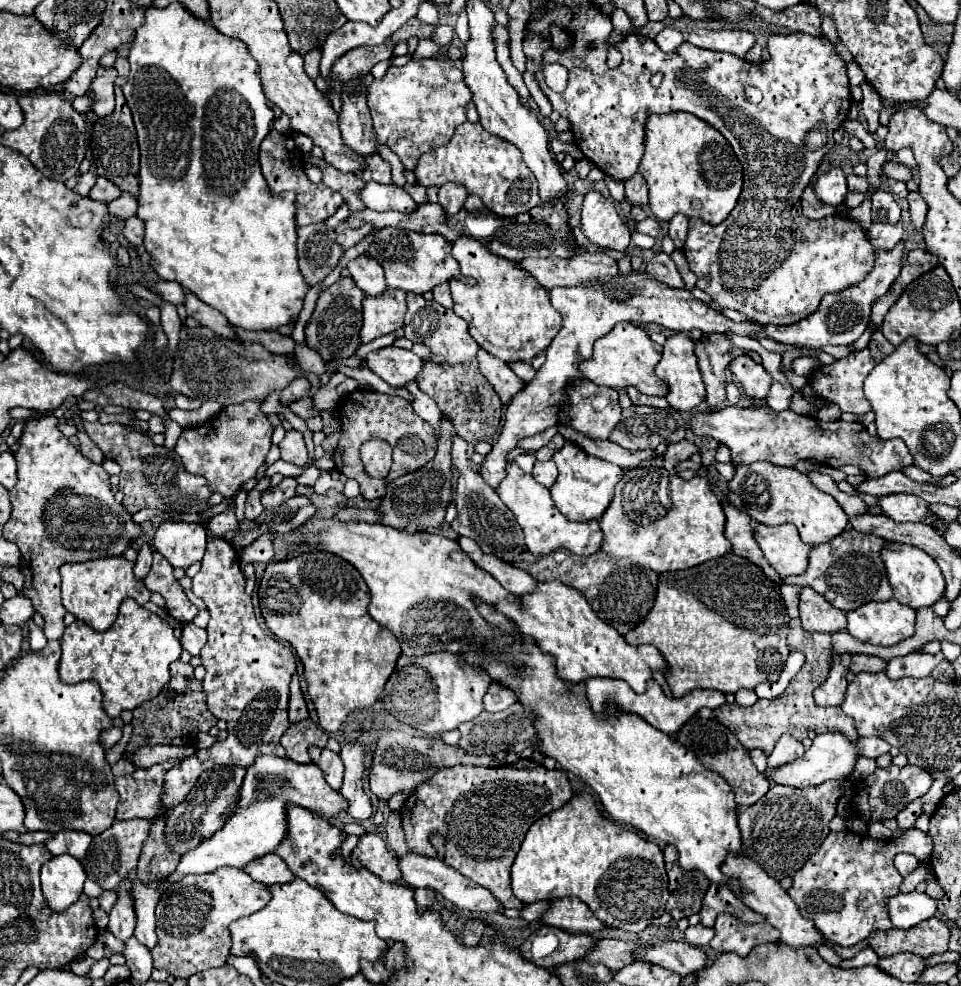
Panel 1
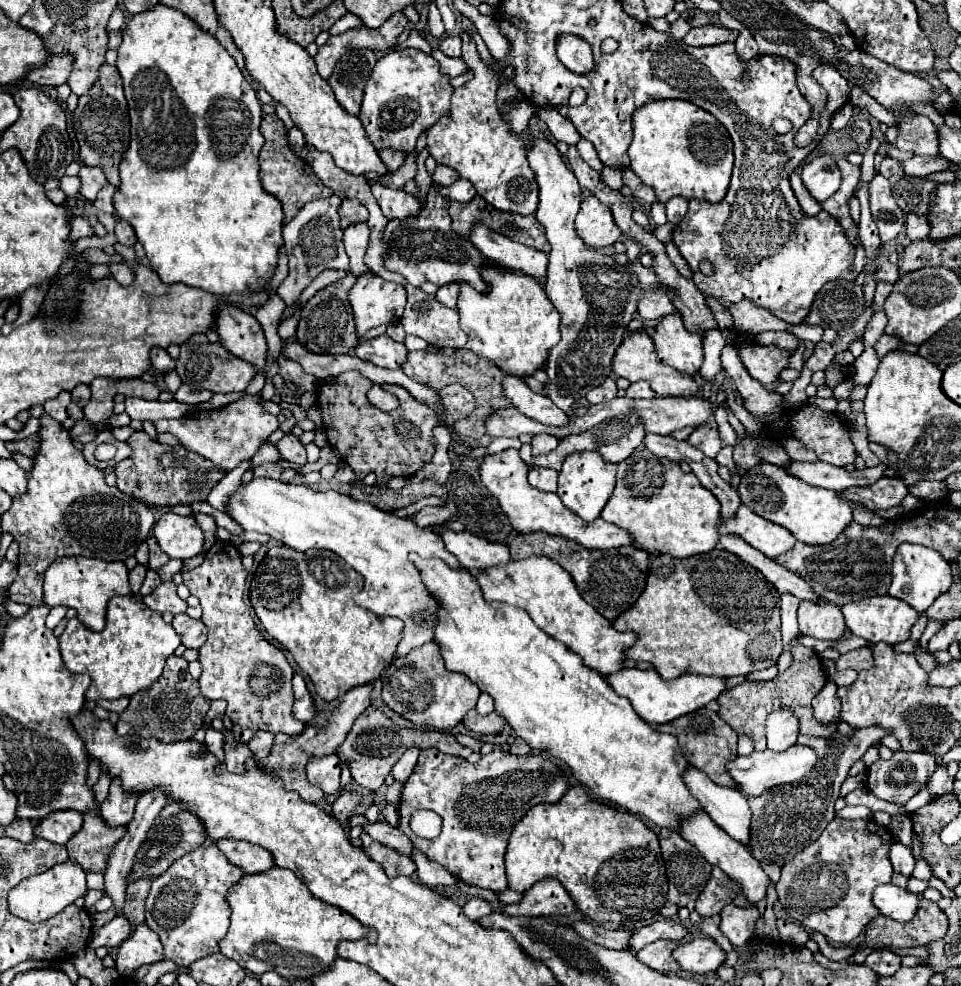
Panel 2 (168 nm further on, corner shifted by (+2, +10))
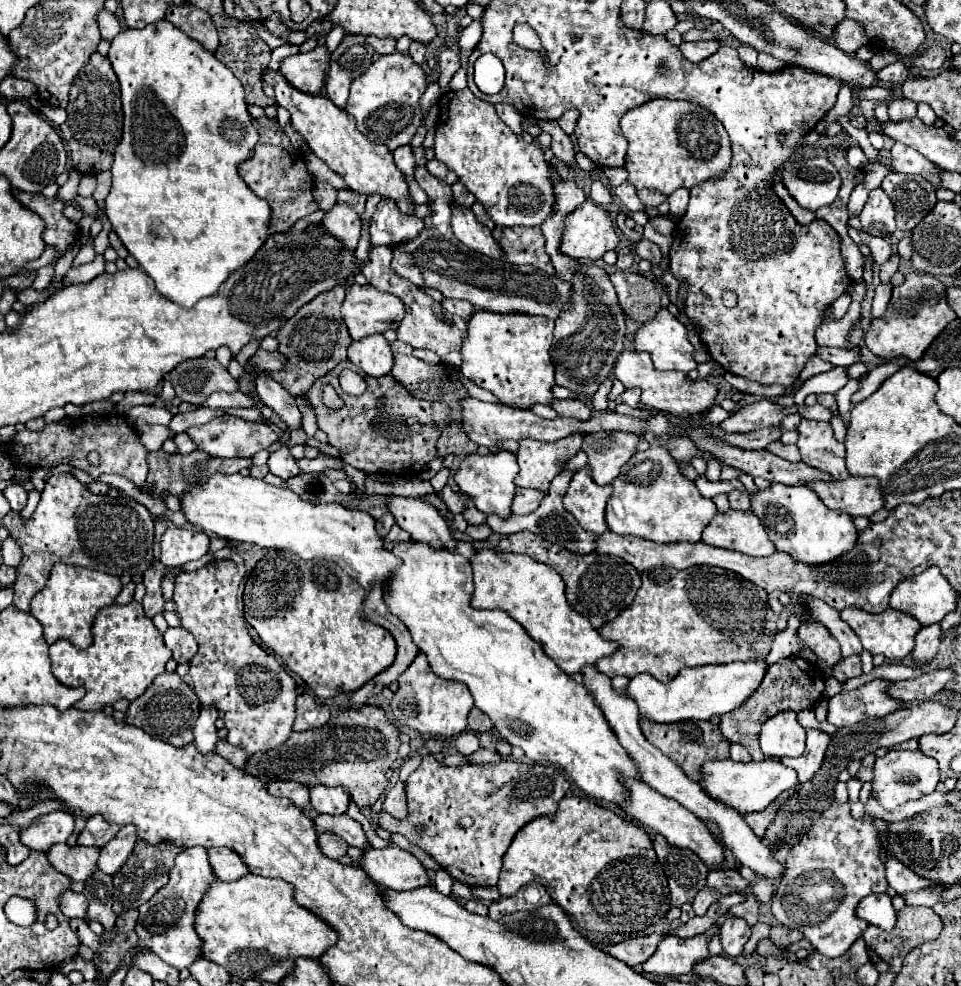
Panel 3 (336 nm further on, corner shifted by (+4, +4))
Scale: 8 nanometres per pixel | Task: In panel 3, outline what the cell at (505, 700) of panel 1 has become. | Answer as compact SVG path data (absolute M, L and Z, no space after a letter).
M472 708L468 716L468 726L474 732L488 732L492 728L492 722L488 720L488 716L484 716L484 712L480 712L478 708Z

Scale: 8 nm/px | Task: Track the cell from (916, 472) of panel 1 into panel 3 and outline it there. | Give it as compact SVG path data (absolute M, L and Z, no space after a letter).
M800 400L800 402L794 403L799 407L799 414L802 418L818 420L818 421L830 421L832 417L832 413L827 408L824 408L820 404L816 404L814 406L807 406L804 404L804 400Z

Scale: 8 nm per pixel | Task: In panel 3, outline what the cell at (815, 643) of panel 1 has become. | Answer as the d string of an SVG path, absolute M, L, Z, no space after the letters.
M784 658L780 662L776 662L774 666L768 668L768 672L764 674L764 684L760 684L760 688L756 688L756 692L752 692L752 696L748 696L748 700L740 706L740 708L734 708L732 712L724 714L722 720L720 720L720 730L722 734L726 736L728 742L738 742L742 744L750 756L754 760L764 760L764 752L760 750L760 744L758 744L758 734L760 734L760 726L774 714L782 712L782 710L794 710L794 712L800 712L800 710L806 710L806 708L812 708L818 698L822 696L824 692L824 676L822 672L808 660L804 658Z

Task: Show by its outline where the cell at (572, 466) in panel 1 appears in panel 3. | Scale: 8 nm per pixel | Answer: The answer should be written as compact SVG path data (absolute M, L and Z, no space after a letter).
M588 464L572 476L568 492L564 494L564 508L578 520L578 524L592 532L602 534L608 530L604 520L604 508L612 494L612 486L598 486L592 476L588 476Z

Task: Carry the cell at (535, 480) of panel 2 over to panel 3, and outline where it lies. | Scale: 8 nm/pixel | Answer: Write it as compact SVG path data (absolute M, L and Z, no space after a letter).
M518 488L514 504L512 504L512 512L514 514L530 514L540 506L542 500L544 500L544 492L536 492L532 488Z

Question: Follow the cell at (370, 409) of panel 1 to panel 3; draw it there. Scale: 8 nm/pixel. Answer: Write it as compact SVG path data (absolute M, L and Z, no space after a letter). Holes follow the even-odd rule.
M348 360L340 362L340 366L316 380L316 384L312 384L306 394L316 412L318 428L328 434L328 444L338 448L340 458L346 464L364 470L366 474L382 474L386 478L412 478L420 474L424 466L436 458L436 440L440 438L442 430L452 424L452 410L444 402L428 402L414 398L390 374L382 378L364 376L364 380L368 382L368 390L362 396L348 396L338 384L338 376L344 368L354 366ZM326 384L330 384L344 400L342 408L332 410L322 402L322 388ZM380 396L386 398L384 406L376 406Z

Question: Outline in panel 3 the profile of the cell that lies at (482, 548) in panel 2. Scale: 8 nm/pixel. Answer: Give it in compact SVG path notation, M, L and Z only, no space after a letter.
M392 496L390 512L396 518L396 524L412 534L416 542L426 542L434 548L448 548L450 552L462 554L464 558L474 556L474 548L470 542L462 542L452 538L446 520L440 516L440 512L422 498L402 498Z

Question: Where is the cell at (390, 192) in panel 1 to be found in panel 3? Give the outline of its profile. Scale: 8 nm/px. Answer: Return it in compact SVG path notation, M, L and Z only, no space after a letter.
M380 200L370 220L372 244L394 246L404 240L412 240L424 228L424 220L414 214L404 214L392 200Z

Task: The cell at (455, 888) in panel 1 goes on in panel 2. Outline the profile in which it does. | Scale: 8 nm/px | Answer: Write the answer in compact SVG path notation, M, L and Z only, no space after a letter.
M350 816L350 826L360 826L372 840L376 840L380 844L386 844L390 848L396 848L402 854L408 854L410 856L412 842L398 828L388 826L384 820L378 820L378 822L370 824L364 816Z

